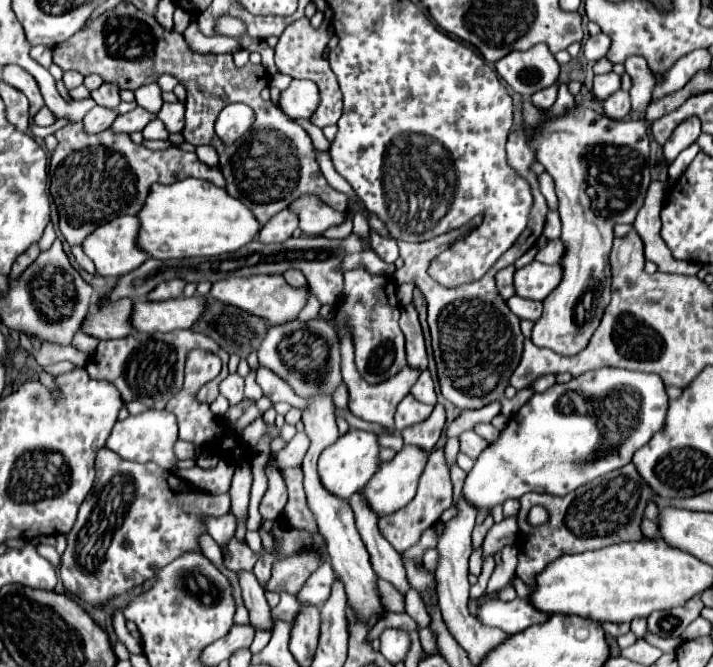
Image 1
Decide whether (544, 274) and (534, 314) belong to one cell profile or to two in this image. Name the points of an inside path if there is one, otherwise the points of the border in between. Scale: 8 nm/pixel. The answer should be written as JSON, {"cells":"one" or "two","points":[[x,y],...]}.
{"cells":"two","points":[[516,294],[519,297],[524,297],[525,299],[532,299],[535,301],[542,302]]}

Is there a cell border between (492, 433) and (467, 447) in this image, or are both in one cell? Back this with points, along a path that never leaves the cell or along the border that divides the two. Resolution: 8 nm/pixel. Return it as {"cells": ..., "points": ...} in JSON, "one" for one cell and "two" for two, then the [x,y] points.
{"cells":"two","points":[[474,430],[475,433],[477,433],[477,435],[480,435],[483,439],[485,439],[486,442],[489,442],[490,444]]}

